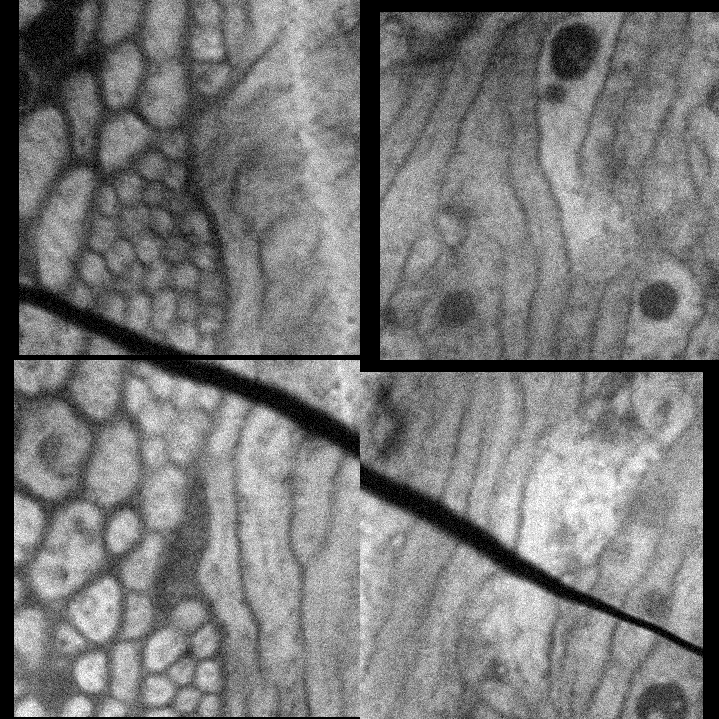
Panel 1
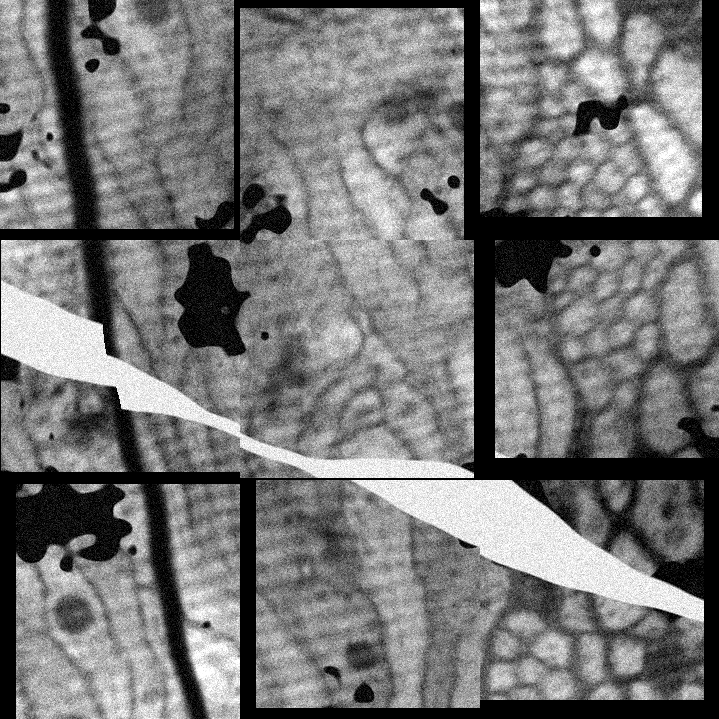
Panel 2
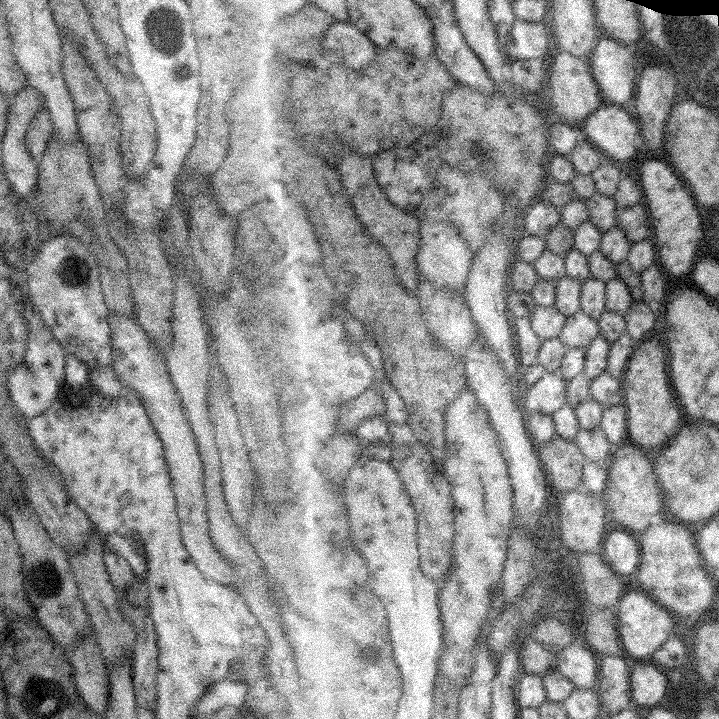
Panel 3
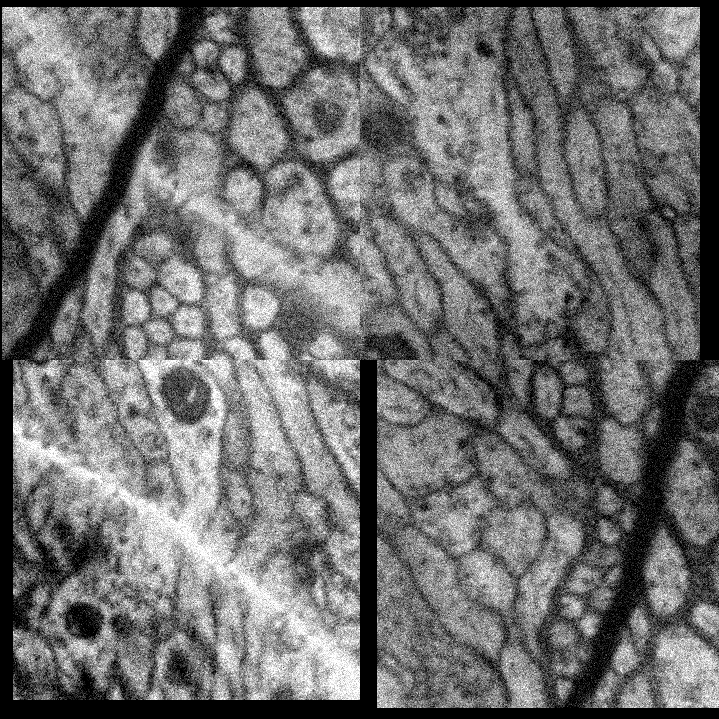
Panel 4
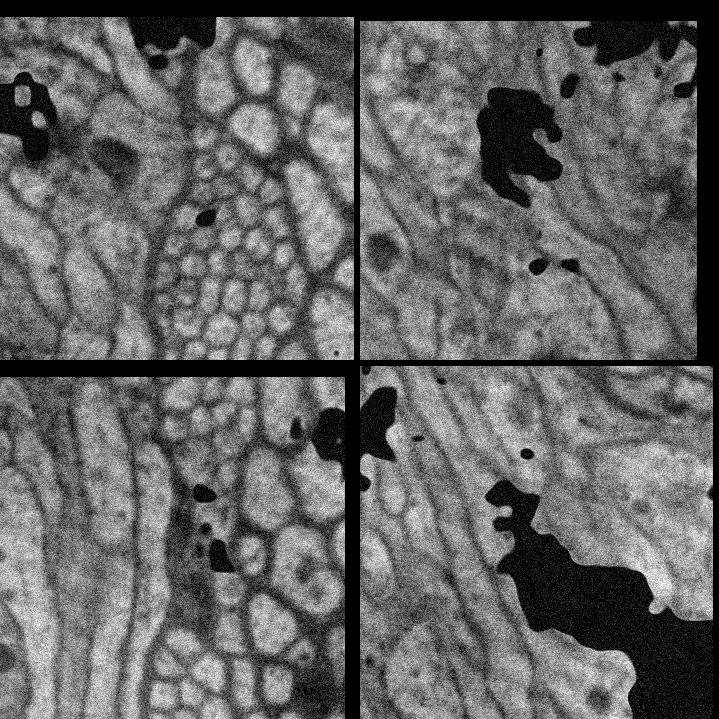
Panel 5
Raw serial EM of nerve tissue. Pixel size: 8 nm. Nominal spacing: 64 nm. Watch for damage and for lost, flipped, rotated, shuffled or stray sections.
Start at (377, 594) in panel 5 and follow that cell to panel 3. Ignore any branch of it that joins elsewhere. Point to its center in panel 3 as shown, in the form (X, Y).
(20, 169)

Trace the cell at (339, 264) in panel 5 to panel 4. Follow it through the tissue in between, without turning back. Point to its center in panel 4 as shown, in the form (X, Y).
(706, 616)

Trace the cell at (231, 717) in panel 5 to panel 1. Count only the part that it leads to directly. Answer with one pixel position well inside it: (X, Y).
(158, 690)

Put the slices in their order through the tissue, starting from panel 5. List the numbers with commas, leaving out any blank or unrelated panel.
5, 2, 3, 1, 4

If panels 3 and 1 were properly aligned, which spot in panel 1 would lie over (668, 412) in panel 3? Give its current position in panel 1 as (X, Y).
(76, 381)

